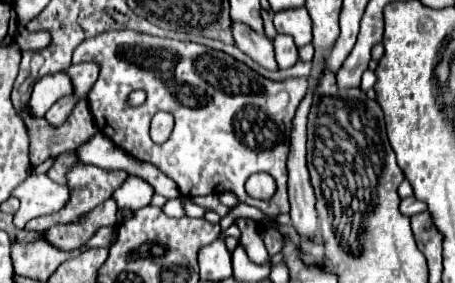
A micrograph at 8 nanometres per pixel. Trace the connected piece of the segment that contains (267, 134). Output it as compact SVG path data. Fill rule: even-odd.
M105 31L93 39L85 39L85 43L73 51L73 63L83 61L93 61L99 65L99 81L93 85L87 97L97 129L135 159L157 165L169 179L177 183L185 197L211 193L219 195L231 191L241 203L257 207L273 219L279 213L289 211L285 159L289 153L291 119L297 105L305 97L307 79L287 79L283 83L275 83L227 53L197 43L161 39L137 31ZM135 89L143 89L147 93L147 103L139 107L127 105L127 95ZM157 111L169 111L175 117L175 129L163 145L153 143L149 137L149 123ZM260 171L267 172L277 181L277 191L270 200L254 199L243 189L247 177Z

